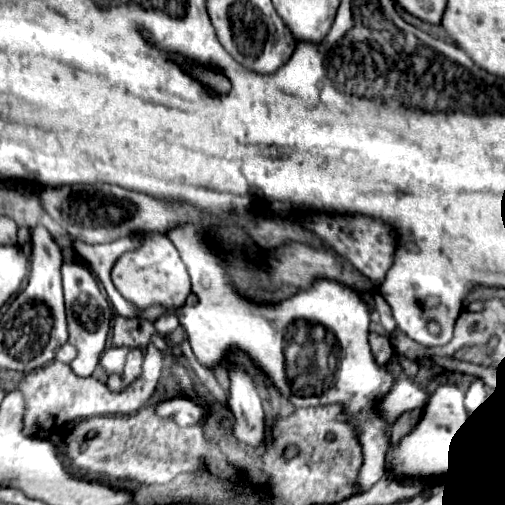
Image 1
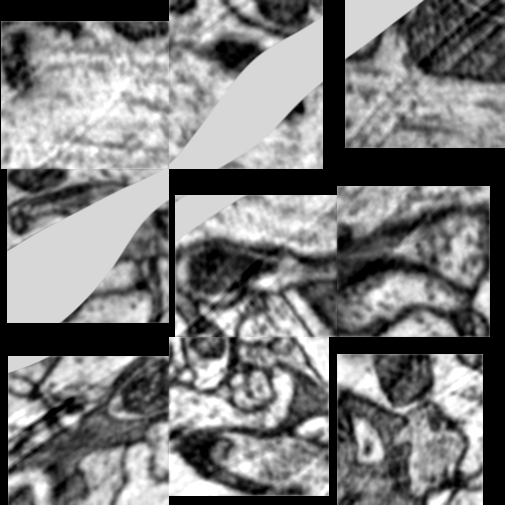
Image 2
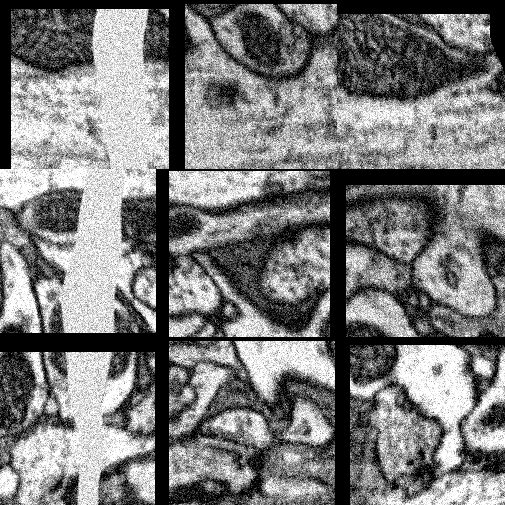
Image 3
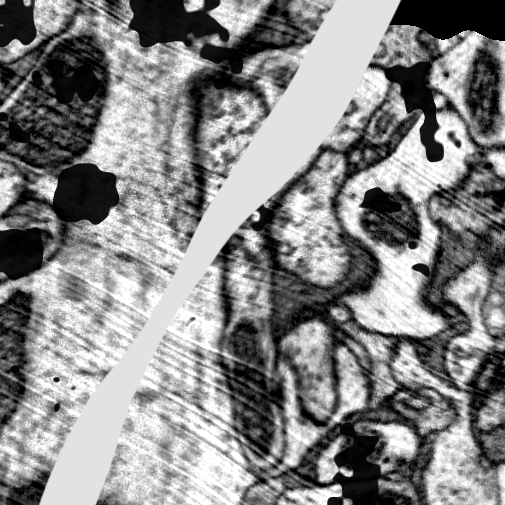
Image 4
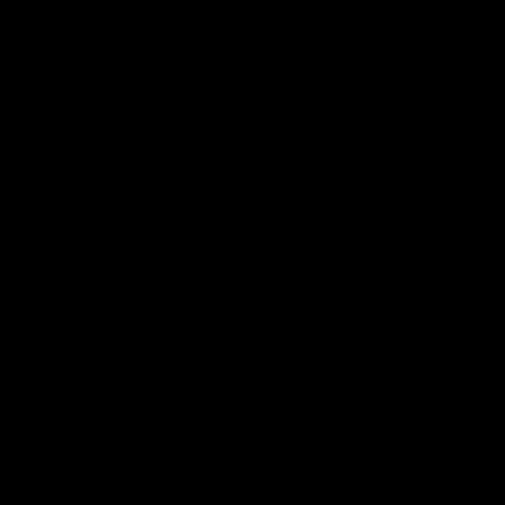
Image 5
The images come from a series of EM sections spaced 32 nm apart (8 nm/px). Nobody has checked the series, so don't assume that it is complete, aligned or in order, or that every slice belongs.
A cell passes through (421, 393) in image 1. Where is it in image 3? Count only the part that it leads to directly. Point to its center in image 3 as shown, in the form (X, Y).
(479, 365)

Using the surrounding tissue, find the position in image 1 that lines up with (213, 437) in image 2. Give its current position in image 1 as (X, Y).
(82, 427)

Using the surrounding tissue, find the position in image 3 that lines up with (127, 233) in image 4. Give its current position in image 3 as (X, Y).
(296, 129)

